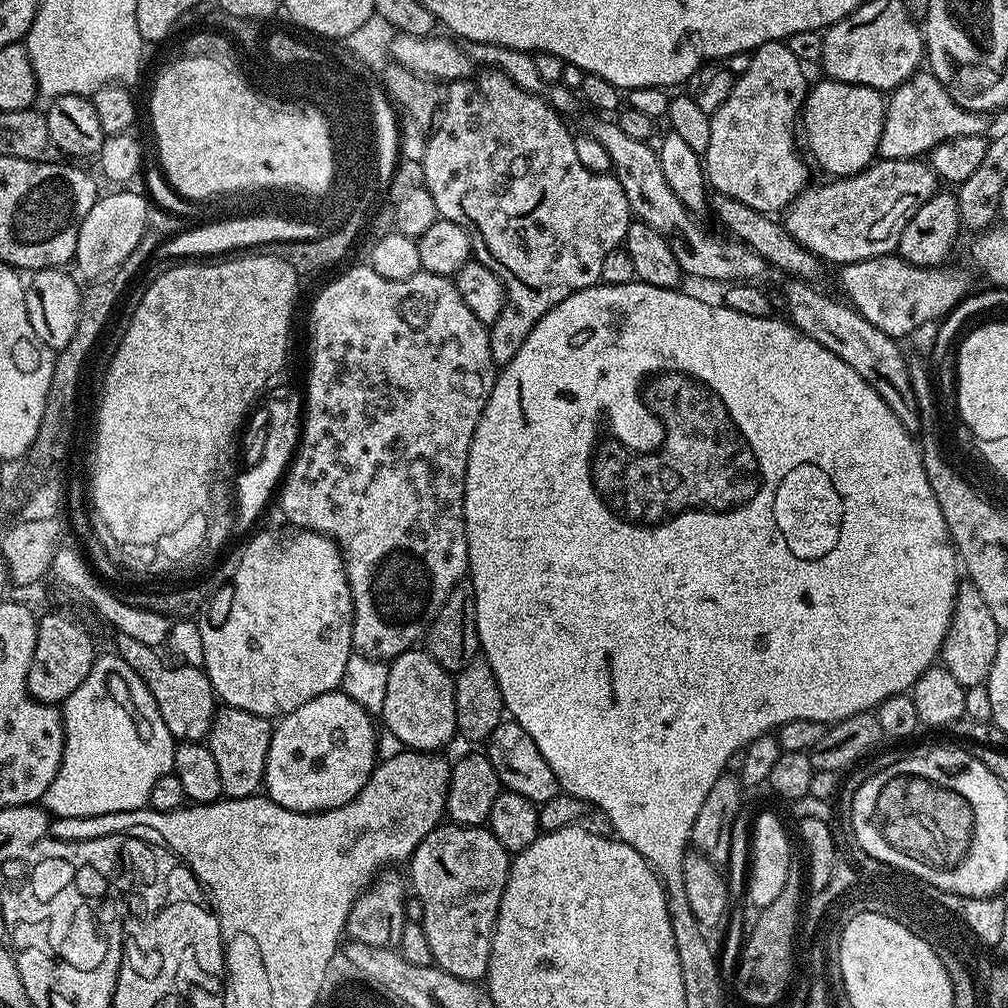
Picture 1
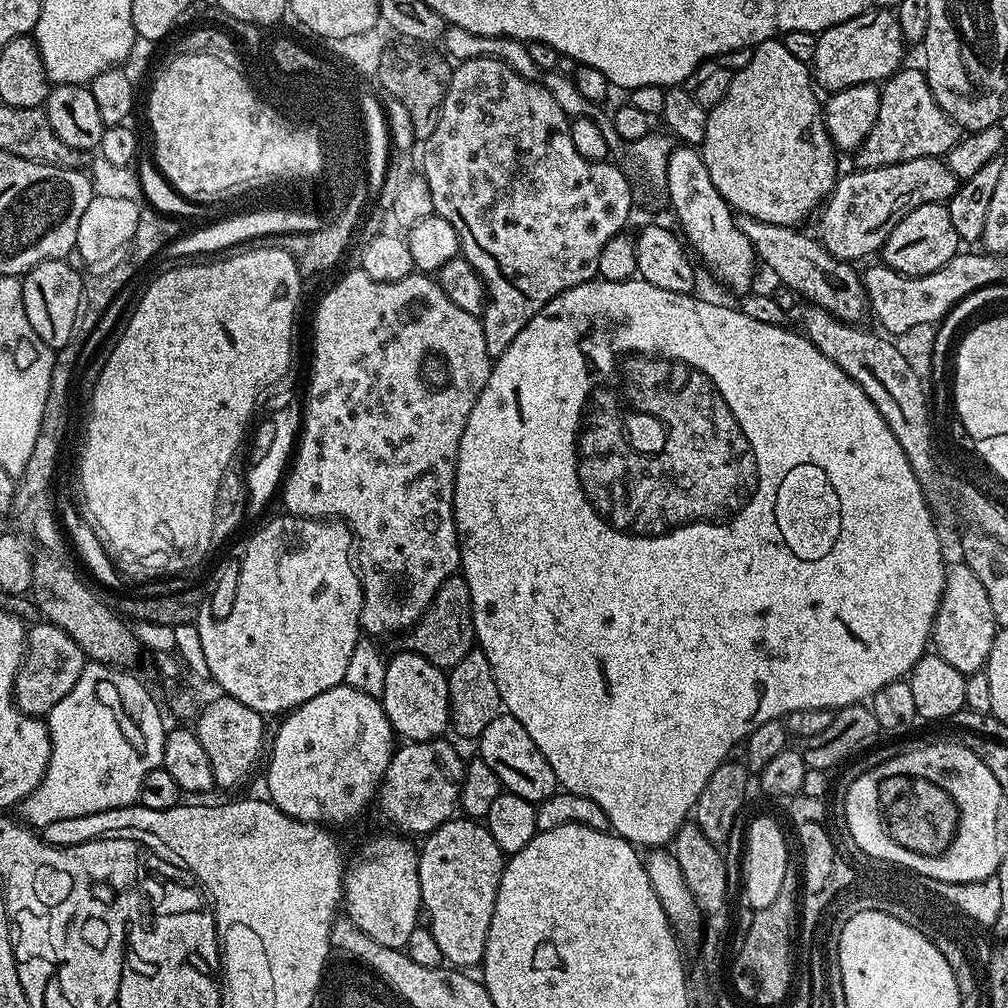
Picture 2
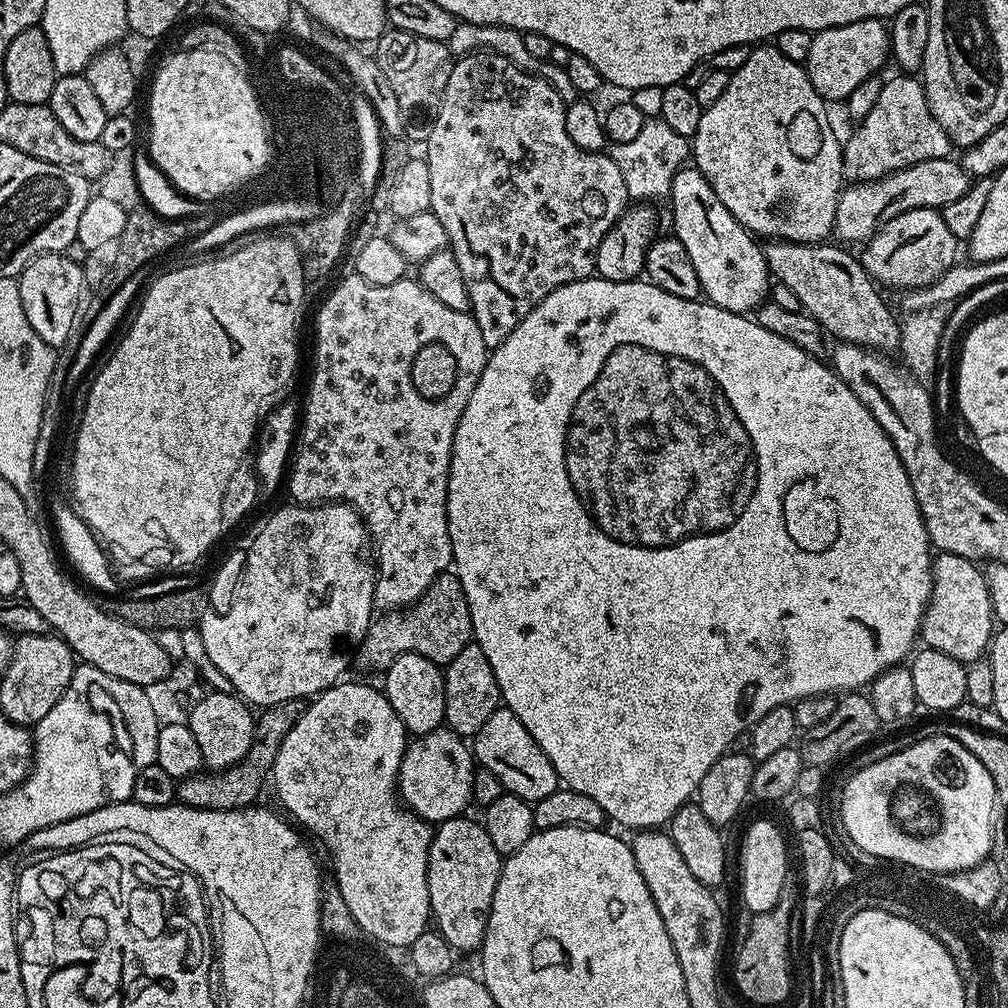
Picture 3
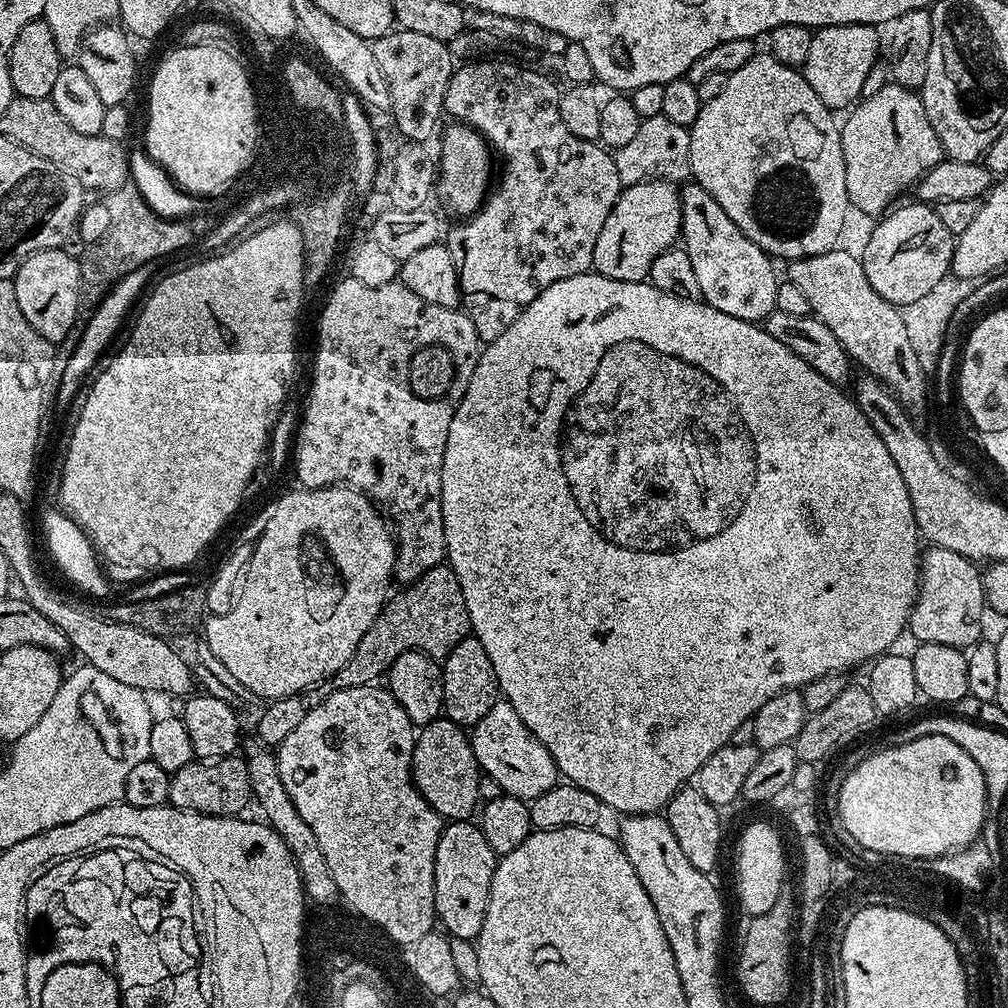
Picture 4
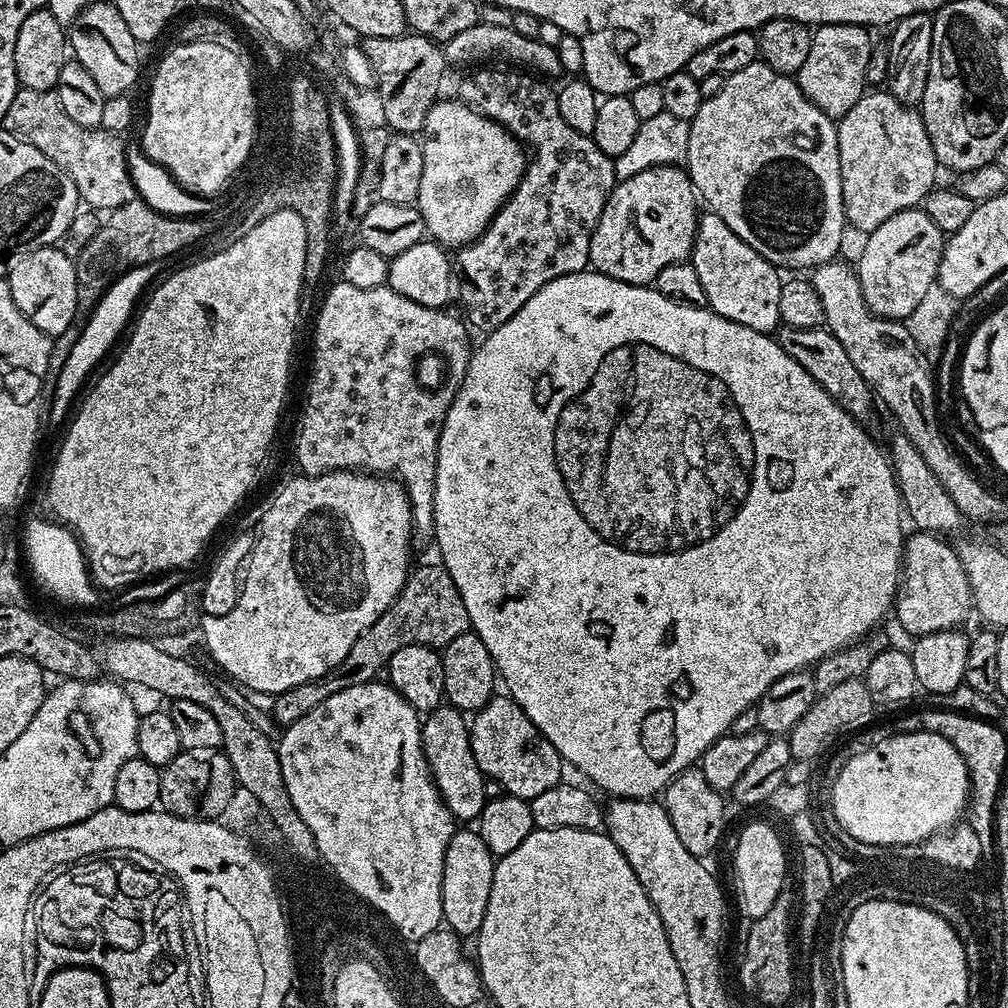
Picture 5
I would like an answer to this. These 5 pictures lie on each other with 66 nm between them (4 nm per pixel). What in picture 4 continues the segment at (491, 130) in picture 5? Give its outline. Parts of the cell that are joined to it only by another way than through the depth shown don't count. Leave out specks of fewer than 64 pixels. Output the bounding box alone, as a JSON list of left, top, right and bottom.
[435,122,494,218]

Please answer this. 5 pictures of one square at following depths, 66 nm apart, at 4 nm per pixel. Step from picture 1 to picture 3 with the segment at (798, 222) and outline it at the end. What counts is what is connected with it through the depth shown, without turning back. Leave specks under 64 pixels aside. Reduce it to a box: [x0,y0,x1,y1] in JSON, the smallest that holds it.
[834,156,973,245]

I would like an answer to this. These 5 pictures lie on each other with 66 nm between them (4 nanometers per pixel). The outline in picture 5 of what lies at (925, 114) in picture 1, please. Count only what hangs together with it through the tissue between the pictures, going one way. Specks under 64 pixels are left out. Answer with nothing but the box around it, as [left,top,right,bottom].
[836,90,938,234]

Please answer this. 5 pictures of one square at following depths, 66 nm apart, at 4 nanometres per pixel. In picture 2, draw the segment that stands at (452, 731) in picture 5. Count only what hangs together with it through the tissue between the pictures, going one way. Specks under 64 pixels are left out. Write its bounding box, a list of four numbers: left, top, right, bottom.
[378,738,466,838]

